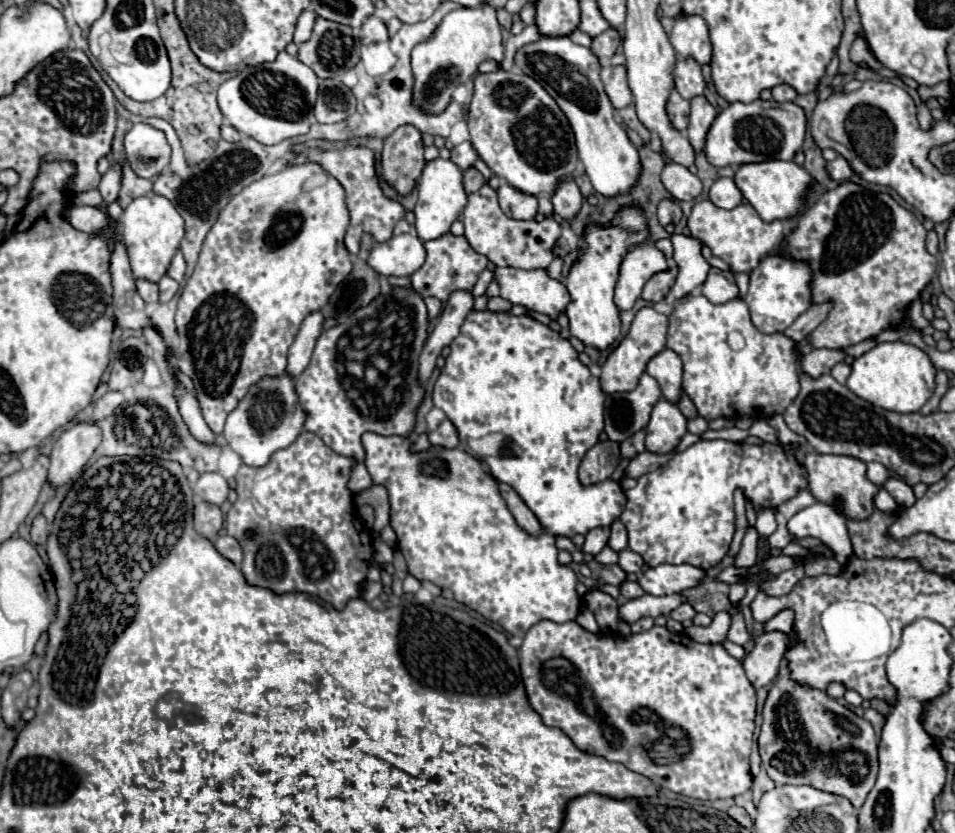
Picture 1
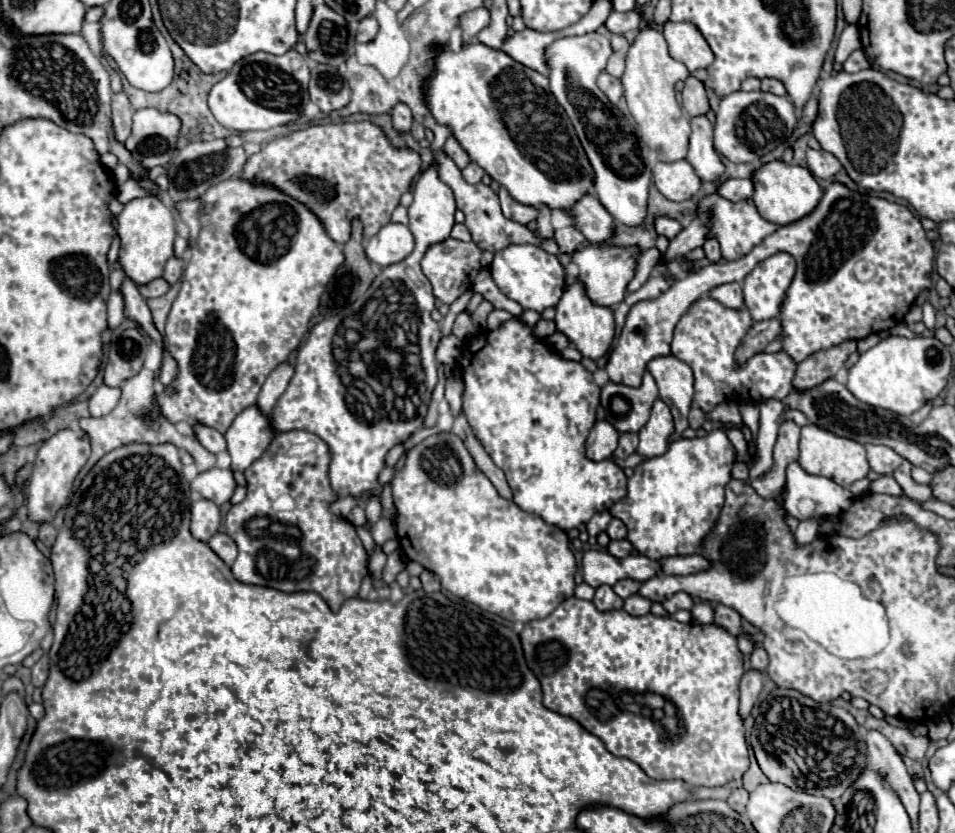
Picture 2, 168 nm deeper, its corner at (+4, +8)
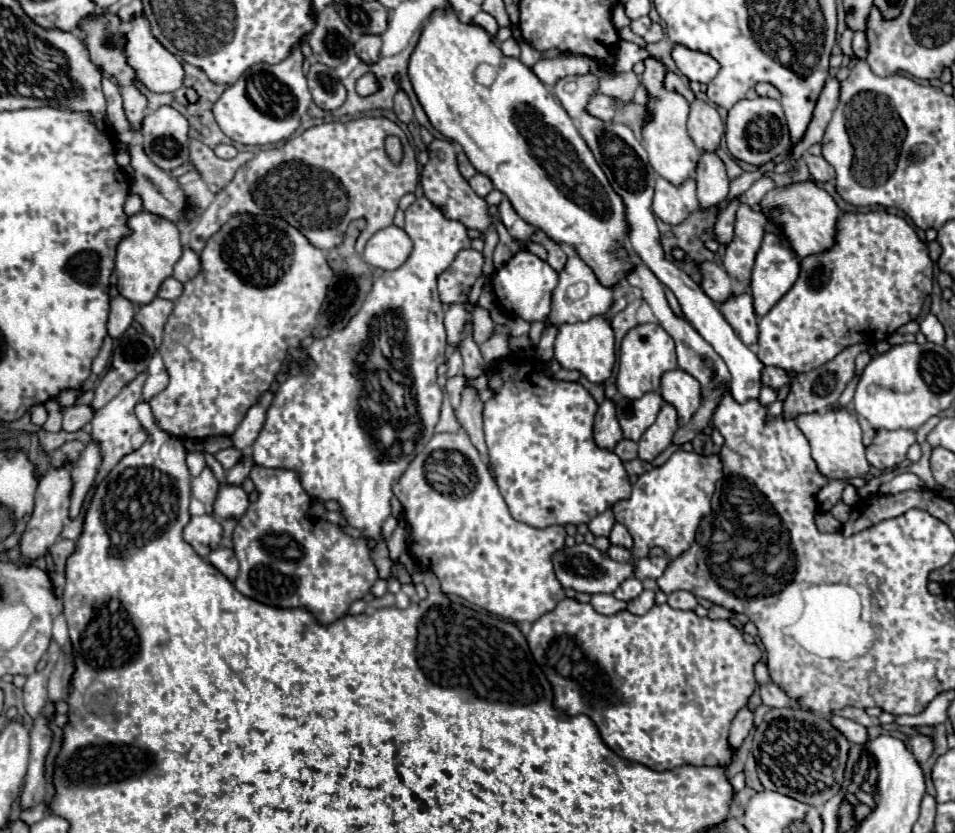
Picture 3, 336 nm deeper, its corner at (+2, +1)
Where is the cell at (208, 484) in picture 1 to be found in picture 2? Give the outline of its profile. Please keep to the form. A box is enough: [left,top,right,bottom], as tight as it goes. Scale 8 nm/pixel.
[190,468,236,506]

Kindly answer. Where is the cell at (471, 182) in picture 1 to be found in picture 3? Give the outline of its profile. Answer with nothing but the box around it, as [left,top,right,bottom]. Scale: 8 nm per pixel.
[468,173,494,197]

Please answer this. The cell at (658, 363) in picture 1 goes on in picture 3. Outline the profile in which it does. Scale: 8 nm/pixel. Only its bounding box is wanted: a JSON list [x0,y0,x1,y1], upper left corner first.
[660,369,702,425]

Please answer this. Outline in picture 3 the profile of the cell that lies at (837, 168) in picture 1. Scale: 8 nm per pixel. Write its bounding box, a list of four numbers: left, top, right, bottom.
[804,153,836,183]

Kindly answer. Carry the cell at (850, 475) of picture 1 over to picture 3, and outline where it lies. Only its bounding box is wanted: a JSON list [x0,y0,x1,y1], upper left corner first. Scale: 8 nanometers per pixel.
[796,409,870,481]

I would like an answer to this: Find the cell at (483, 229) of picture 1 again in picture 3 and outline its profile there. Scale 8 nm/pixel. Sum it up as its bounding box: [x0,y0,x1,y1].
[420,139,492,235]

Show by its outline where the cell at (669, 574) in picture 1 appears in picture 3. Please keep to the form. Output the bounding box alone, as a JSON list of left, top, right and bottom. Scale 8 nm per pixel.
[552,543,634,595]

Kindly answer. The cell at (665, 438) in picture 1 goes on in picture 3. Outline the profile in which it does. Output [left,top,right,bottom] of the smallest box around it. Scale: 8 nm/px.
[638,405,678,461]

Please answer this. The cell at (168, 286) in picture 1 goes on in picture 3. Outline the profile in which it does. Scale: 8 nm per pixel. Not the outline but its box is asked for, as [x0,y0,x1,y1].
[174,249,200,283]

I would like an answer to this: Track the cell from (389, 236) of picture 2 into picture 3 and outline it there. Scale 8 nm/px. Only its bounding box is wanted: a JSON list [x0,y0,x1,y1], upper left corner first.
[364,225,412,271]

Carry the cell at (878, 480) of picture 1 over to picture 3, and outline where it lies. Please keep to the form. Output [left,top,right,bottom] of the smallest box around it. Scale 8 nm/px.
[864,423,916,473]

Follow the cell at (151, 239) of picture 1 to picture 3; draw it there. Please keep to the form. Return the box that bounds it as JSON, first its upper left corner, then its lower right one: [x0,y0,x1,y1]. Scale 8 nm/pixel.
[114,211,182,305]

